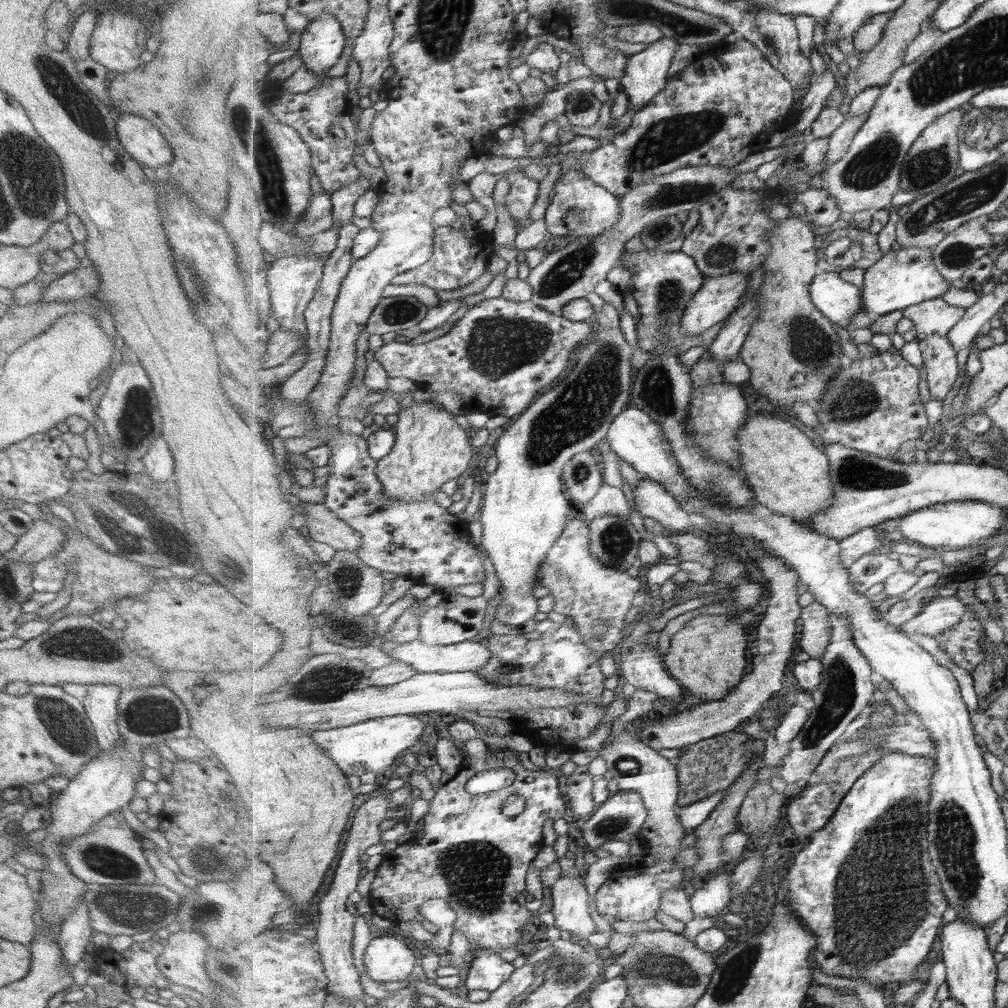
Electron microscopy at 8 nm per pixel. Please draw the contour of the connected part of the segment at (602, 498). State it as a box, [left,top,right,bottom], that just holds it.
[580,483,629,522]

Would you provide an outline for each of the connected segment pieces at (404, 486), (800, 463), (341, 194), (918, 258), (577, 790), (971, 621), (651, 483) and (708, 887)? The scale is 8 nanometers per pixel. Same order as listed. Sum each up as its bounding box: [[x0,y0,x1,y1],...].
[[376,401,478,502],[738,415,836,523],[332,175,371,229],[863,246,951,317],[566,765,599,824],[939,605,985,674],[632,476,694,534],[691,869,733,918]]

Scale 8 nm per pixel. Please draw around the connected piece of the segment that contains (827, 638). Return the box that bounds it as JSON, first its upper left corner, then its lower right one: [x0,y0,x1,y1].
[798,599,833,661]

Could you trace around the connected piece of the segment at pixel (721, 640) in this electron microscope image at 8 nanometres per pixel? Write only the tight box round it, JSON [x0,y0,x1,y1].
[663,614,750,702]

